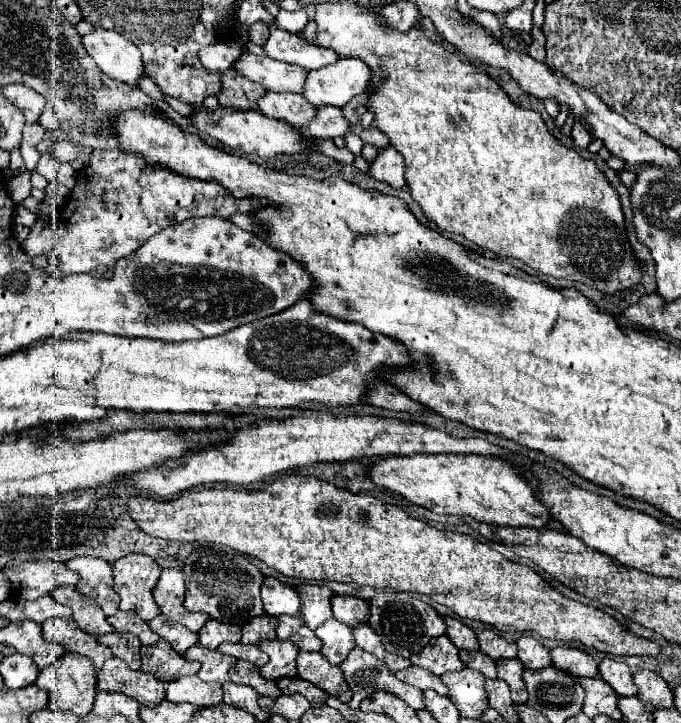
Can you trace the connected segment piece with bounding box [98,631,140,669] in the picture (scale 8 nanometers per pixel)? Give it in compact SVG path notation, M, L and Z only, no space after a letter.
M108 633L100 635L98 643L112 649L114 657L122 659L130 669L140 669L140 641L130 633Z

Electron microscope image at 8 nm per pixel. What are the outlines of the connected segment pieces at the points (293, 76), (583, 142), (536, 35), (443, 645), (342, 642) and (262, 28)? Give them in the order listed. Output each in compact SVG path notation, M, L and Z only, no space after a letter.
M244 51L236 63L232 65L238 75L260 83L268 91L278 93L302 93L302 81L306 81L304 69L298 69L296 65L286 65L282 61L270 59L270 57L258 57L248 51Z
M572 125L572 141L574 141L574 145L578 145L578 147L588 147L588 143L592 141L592 137L590 137L590 133L586 131L586 127L584 125Z
M532 27L532 31L530 31L530 35L532 35L532 43L530 43L530 47L528 47L528 55L532 57L532 59L536 59L536 61L543 62L544 57L546 57L546 49L544 49L544 33L542 33L542 29L540 27Z
M446 635L442 637L434 637L428 641L428 645L420 651L414 653L410 657L410 663L422 669L428 669L434 675L444 675L448 671L460 671L464 669L460 657L458 657L458 649L454 649L454 645L450 643L450 639Z
M326 621L326 625L318 627L316 637L322 641L322 655L326 657L326 661L330 661L330 665L340 665L346 655L356 647L354 645L354 637L352 637L352 629L342 625L340 621Z
M256 21L248 27L247 32L250 33L250 39L254 41L255 44L264 46L268 39L268 27L263 21Z

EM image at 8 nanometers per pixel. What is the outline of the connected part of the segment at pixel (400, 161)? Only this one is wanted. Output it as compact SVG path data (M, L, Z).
M384 147L378 149L376 159L370 163L368 175L376 181L386 181L388 185L402 189L406 187L404 181L404 157L394 149L394 147Z

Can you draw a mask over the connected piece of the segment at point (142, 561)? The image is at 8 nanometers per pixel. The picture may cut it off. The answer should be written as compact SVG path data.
M126 555L112 565L114 589L120 595L120 611L134 611L144 621L160 615L152 591L160 577L160 567L152 557Z

